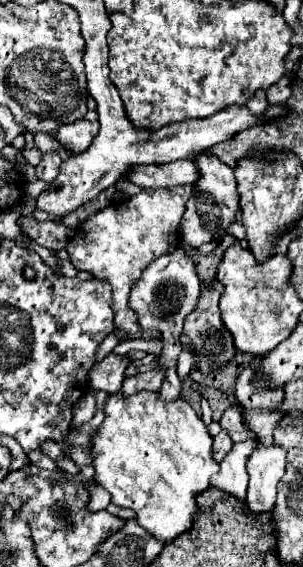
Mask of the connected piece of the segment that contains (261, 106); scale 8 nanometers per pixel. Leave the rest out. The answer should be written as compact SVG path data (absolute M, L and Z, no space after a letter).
M260 90L260 92L256 92L250 100L248 100L248 110L252 112L252 114L256 114L256 116L264 116L264 112L270 108L270 102L268 102L268 98L266 98L266 92L264 90Z

